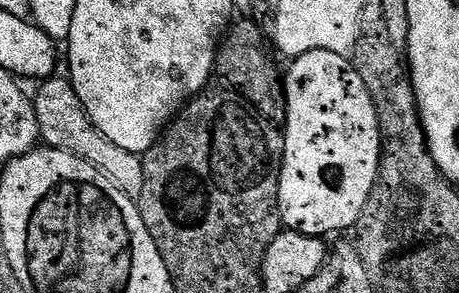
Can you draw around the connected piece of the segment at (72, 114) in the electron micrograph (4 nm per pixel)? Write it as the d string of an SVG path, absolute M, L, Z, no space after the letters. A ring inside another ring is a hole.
M53 76L39 83L37 96L32 100L32 107L38 116L38 128L41 139L56 150L65 150L90 164L94 164L126 196L139 199L144 183L144 159L126 148L118 148L114 140L106 140L100 129L90 120L82 100L74 92L71 81L64 76ZM61 77L61 78L60 78Z

